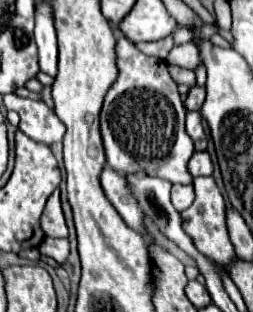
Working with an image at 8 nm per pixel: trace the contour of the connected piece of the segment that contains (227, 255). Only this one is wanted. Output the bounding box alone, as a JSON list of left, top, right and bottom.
[182,176,234,266]

